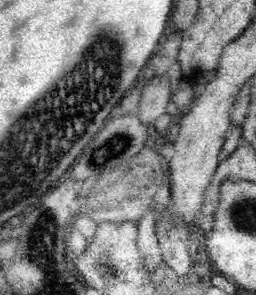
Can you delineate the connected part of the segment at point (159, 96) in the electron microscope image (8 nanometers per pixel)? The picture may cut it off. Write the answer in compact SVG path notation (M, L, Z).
M160 75L154 77L146 83L142 97L140 97L140 105L136 109L136 115L140 119L142 125L154 125L154 121L166 113L168 103L172 101L172 93L170 93L170 81L168 75Z

